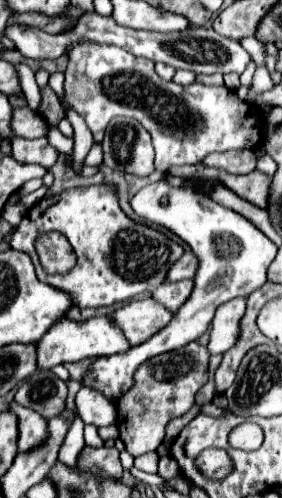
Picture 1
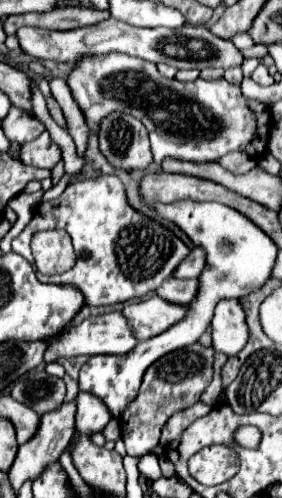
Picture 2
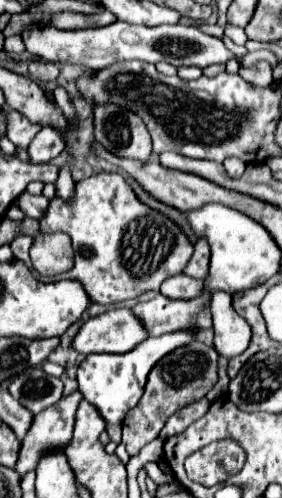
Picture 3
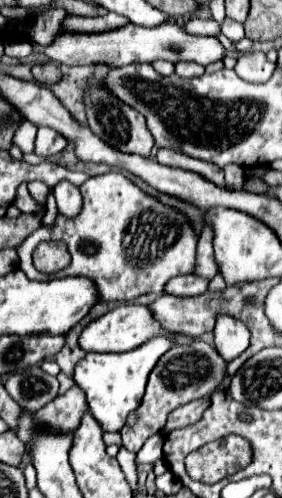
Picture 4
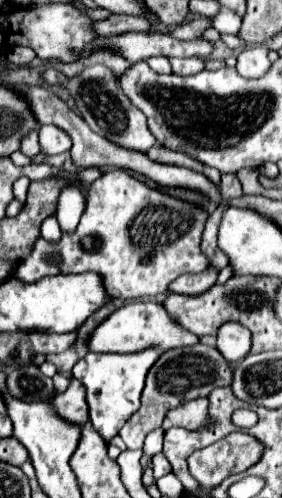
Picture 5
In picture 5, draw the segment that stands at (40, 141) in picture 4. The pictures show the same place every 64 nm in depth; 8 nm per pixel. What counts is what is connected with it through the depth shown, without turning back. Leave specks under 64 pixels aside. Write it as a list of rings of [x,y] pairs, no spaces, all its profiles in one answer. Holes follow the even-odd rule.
[[[40,126],[42,154],[62,154],[72,148],[72,138],[58,126]]]

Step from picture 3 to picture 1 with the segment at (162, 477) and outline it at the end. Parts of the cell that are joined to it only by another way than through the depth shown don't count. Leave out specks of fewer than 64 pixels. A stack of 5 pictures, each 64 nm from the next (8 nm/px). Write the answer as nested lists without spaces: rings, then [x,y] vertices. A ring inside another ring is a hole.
[[[150,452],[150,454],[144,454],[140,458],[134,460],[134,466],[138,470],[144,470],[144,472],[150,472],[150,474],[156,474],[158,472],[158,454],[156,452]]]

